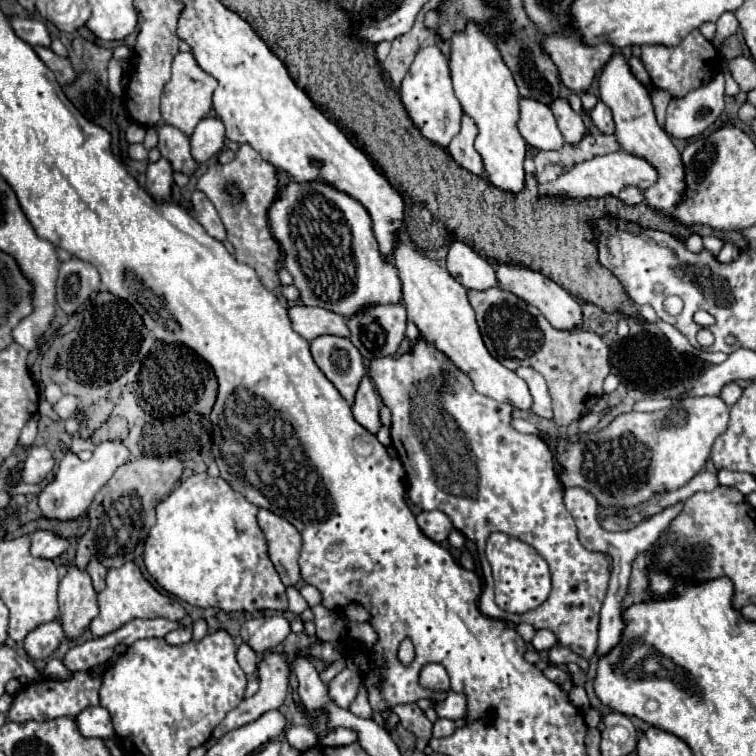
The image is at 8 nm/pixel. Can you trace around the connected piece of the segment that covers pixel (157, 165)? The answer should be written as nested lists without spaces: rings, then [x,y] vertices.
[[[160,158],[158,162],[150,162],[146,172],[146,190],[156,200],[170,200],[172,174],[174,174],[172,164],[166,158]]]

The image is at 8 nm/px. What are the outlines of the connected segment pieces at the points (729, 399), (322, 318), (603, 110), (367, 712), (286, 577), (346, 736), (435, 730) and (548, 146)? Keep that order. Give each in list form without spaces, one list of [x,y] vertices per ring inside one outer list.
[[[730,382],[730,384],[726,384],[724,388],[722,388],[722,400],[728,404],[728,406],[732,406],[734,402],[738,402],[738,398],[742,396],[742,392],[744,392],[744,388],[742,386],[738,386],[736,382]]]
[[[306,304],[288,306],[288,316],[292,328],[306,340],[312,340],[322,334],[350,336],[344,318],[336,312],[328,312],[328,308],[312,308]]]
[[[602,100],[592,108],[590,116],[592,116],[592,122],[594,122],[594,124],[604,132],[604,134],[612,134],[612,132],[614,132],[612,112],[610,112],[610,108],[608,108]]]
[[[364,686],[360,688],[356,700],[350,704],[350,712],[356,714],[356,716],[360,716],[360,718],[372,718],[372,716],[374,716],[374,712],[372,712],[372,708],[370,708],[370,704],[368,704],[366,688],[364,688]]]
[[[258,510],[258,524],[268,540],[268,554],[276,566],[284,586],[294,586],[300,580],[298,556],[302,548],[300,532],[284,518],[272,514],[270,510]]]
[[[334,728],[320,742],[324,746],[346,746],[346,744],[352,744],[356,740],[358,740],[358,736],[350,728]]]
[[[440,718],[440,720],[436,720],[436,722],[434,722],[434,726],[432,726],[432,736],[434,736],[434,738],[450,736],[450,734],[454,732],[454,728],[458,728],[458,726],[462,726],[462,724],[464,724],[464,720],[458,720],[458,722],[454,722],[454,720]]]
[[[520,98],[518,130],[522,138],[538,150],[560,150],[564,144],[550,106],[540,104],[540,100]]]

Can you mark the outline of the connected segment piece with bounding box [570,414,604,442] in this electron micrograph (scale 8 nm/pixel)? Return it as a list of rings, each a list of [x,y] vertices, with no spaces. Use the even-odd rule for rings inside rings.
[[[588,414],[588,416],[584,416],[580,422],[578,422],[578,426],[580,426],[580,430],[578,430],[578,434],[576,436],[572,436],[570,438],[570,442],[574,442],[580,434],[586,434],[586,432],[592,432],[594,430],[594,426],[600,422],[604,418],[604,414]]]

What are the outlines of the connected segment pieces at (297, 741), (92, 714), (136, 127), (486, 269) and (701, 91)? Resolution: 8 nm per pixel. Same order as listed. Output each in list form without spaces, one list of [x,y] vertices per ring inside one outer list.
[[[290,726],[284,736],[296,750],[308,750],[316,744],[316,732],[308,726]]]
[[[90,706],[84,712],[76,716],[78,728],[82,736],[88,738],[116,738],[116,732],[112,728],[112,718],[108,716],[108,710],[102,706]]]
[[[130,124],[128,130],[126,130],[126,140],[132,144],[132,142],[142,142],[146,136],[146,128],[140,126],[140,124]]]
[[[454,240],[448,248],[446,256],[446,270],[464,286],[470,290],[486,290],[498,284],[494,266],[476,254],[470,246],[464,242]]]
[[[716,74],[708,84],[702,84],[700,88],[688,92],[684,98],[674,98],[666,110],[666,124],[664,130],[672,138],[692,138],[702,134],[706,128],[710,128],[716,118],[724,110],[724,76]]]

